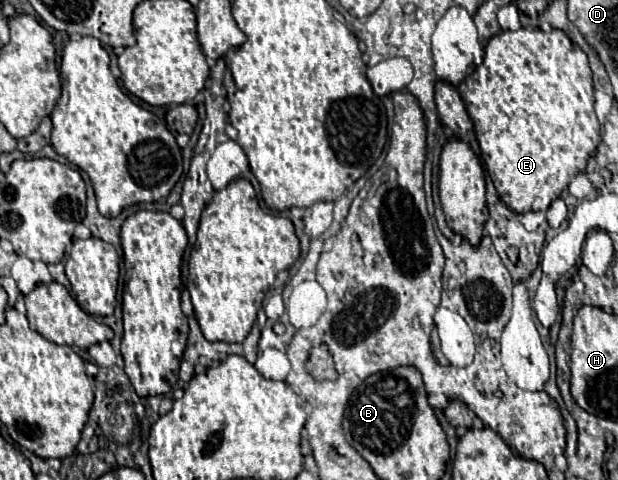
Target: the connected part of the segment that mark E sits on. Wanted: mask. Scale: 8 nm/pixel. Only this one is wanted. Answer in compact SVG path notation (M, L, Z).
M520 28L520 30L514 30L514 32L506 30L506 32L492 36L486 44L484 64L474 74L466 76L466 80L462 80L462 84L458 84L458 92L464 98L466 110L472 118L472 122L474 122L474 132L476 132L476 138L478 138L478 144L480 144L480 150L482 150L482 160L488 168L488 174L490 174L498 194L500 194L500 200L504 204L508 204L518 214L532 212L532 210L546 210L552 204L552 200L562 196L562 192L568 188L572 178L586 170L586 162L598 146L600 122L598 122L596 112L594 112L594 86L592 86L592 70L590 70L590 64L588 64L588 56L562 30L554 28L550 32L544 32L540 28Z

